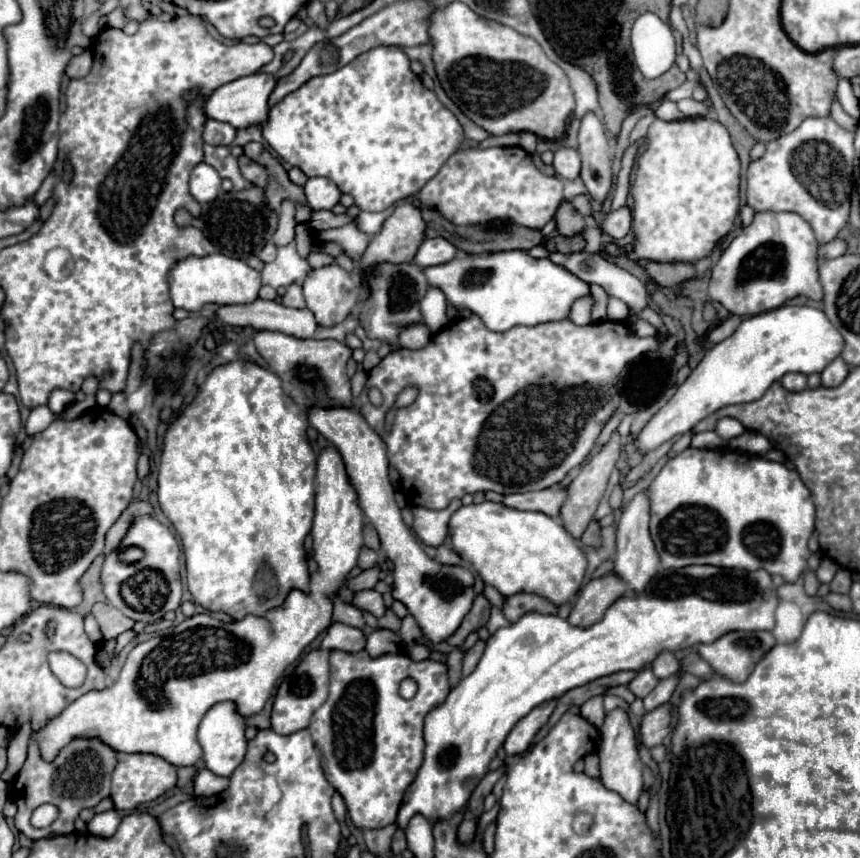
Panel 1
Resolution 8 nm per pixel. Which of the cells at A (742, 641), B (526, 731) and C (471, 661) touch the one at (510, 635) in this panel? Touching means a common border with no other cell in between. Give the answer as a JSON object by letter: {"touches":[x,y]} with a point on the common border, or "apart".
{"A":{"touches":[731,631]},"B":{"touches":[523,717]},"C":{"touches":[477,663]}}

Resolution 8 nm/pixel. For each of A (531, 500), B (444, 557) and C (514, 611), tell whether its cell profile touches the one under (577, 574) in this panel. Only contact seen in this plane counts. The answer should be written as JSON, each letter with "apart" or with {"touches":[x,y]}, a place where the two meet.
{"A":{"touches":[530,510]},"B":{"touches":[456,553]},"C":{"touches":[537,594]}}

